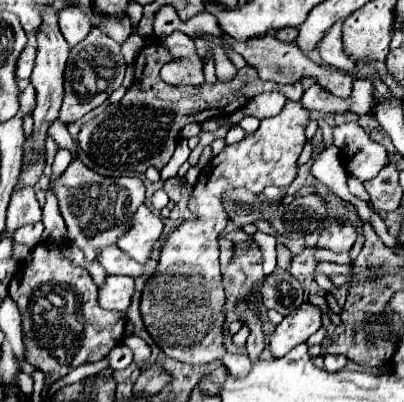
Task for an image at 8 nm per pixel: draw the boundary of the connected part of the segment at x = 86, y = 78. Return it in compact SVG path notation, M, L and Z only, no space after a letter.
M92 27L88 37L70 51L66 73L64 73L66 95L60 109L60 121L72 123L82 115L86 115L88 111L92 111L94 107L102 105L110 97L110 93L122 85L124 69L126 63L120 53L120 45L114 43L114 39L110 39L108 35L102 35L98 27Z

